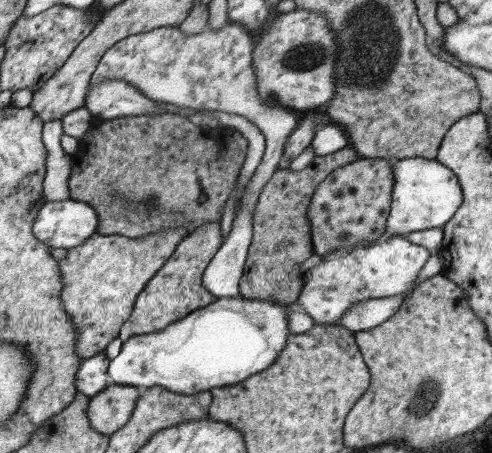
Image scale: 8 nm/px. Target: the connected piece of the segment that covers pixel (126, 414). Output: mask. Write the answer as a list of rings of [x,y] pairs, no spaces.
[[[114,384],[90,397],[87,415],[92,429],[113,435],[130,420],[139,392],[140,389]]]

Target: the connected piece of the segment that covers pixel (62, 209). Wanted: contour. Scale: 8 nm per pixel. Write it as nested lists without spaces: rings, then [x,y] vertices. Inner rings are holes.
[[[68,199],[46,201],[34,221],[34,235],[52,248],[76,247],[98,230],[98,214],[88,204]]]

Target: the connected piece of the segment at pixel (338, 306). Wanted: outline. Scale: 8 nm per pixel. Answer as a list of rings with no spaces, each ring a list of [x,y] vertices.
[[[385,235],[370,246],[356,246],[354,250],[332,250],[320,256],[323,262],[310,268],[304,274],[304,289],[297,302],[318,325],[337,325],[340,317],[348,313],[358,301],[374,298],[388,298],[404,294],[413,288],[418,274],[426,265],[431,251],[419,244],[412,244],[406,235]]]

